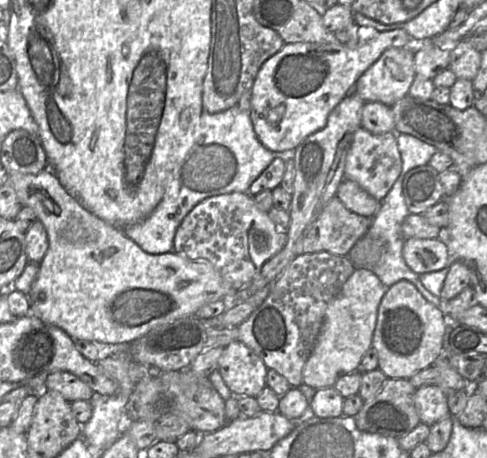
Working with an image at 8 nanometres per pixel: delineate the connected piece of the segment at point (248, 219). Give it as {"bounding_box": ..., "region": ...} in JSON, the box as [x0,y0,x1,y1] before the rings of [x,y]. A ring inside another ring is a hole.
{"bounding_box":[173,192,287,291],"region":[[[234,192],[197,204],[178,227],[173,252],[192,261],[209,261],[223,280],[238,291],[251,283],[264,264],[285,247],[287,233],[276,226],[267,212],[257,208],[248,192]]]}

